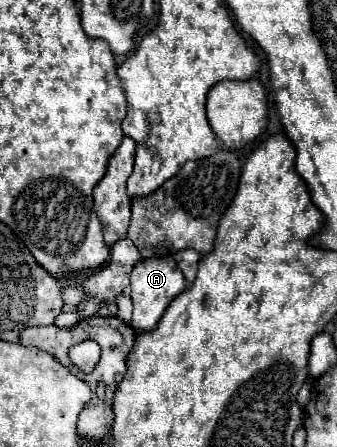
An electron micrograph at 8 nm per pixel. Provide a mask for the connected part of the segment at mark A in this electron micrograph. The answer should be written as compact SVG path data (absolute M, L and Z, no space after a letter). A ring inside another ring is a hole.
M171 256L165 258L145 258L139 260L131 270L131 300L133 300L133 320L131 326L137 330L153 330L161 316L165 314L169 302L187 288L181 270L175 266Z

